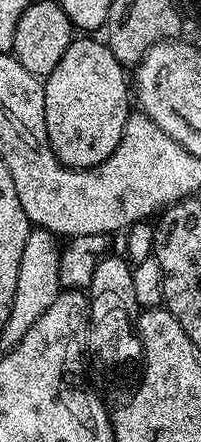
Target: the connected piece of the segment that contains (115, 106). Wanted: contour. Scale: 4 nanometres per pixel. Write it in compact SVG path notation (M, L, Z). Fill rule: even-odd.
M83 35L80 39L72 40L70 47L65 51L65 55L61 55L61 63L57 63L57 67L53 67L51 74L43 81L43 90L45 91L45 123L47 124L47 138L53 147L53 151L57 155L57 159L61 164L69 169L88 169L94 165L100 165L105 159L109 159L109 155L113 155L113 151L121 143L121 135L125 131L125 123L129 116L129 108L127 109L127 87L129 91L129 77L123 73L125 66L116 59L113 51L102 40L90 41L90 36Z

